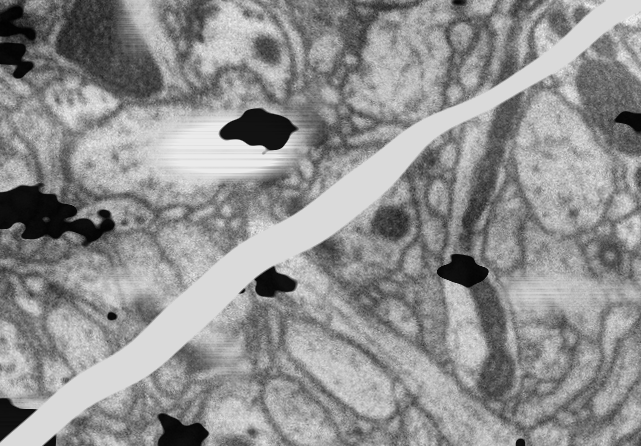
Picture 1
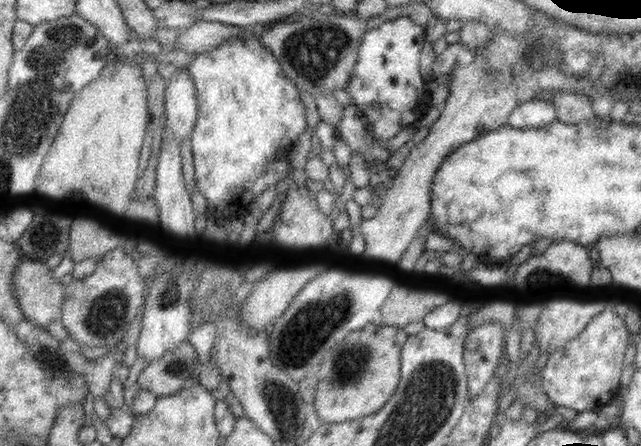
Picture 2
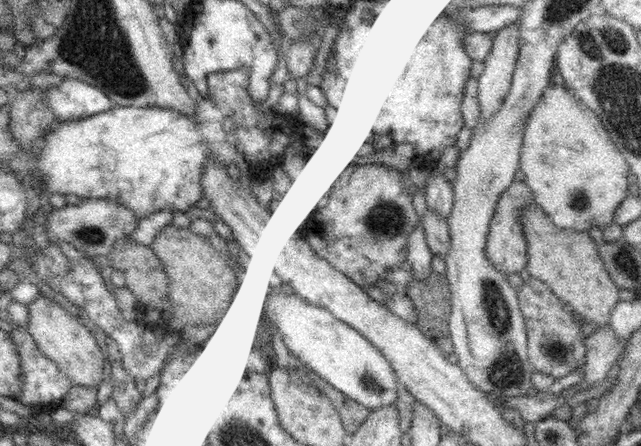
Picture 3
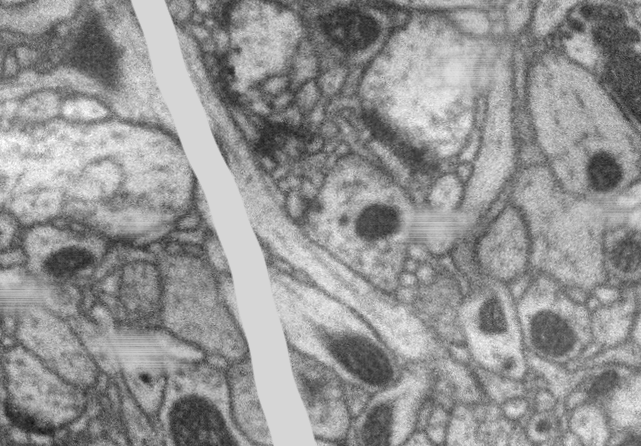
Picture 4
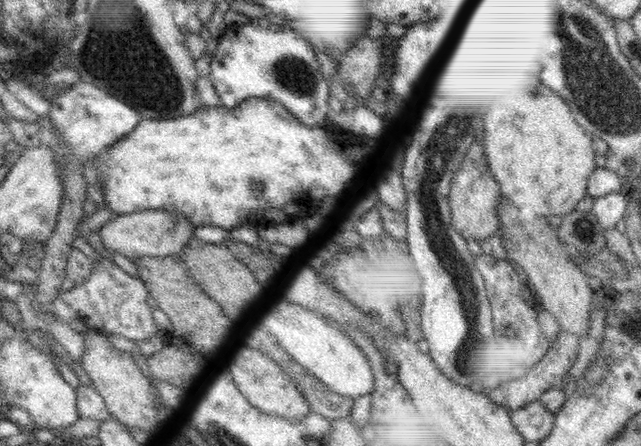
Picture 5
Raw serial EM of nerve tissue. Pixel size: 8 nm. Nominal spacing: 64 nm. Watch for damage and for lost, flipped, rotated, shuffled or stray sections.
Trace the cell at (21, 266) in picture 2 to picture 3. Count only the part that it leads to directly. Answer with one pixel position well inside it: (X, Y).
(603, 351)

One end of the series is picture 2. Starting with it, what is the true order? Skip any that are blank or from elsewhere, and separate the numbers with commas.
2, 4, 3, 1, 5

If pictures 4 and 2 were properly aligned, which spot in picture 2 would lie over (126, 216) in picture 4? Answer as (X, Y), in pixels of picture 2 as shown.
(487, 232)

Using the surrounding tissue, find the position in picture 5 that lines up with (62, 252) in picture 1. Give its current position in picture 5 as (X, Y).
(90, 279)

